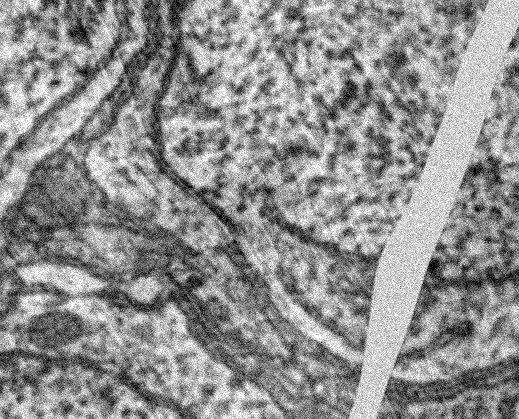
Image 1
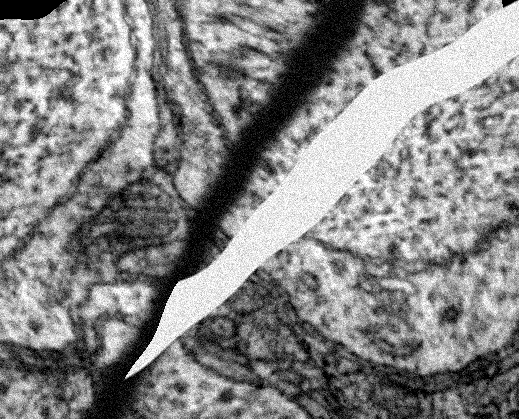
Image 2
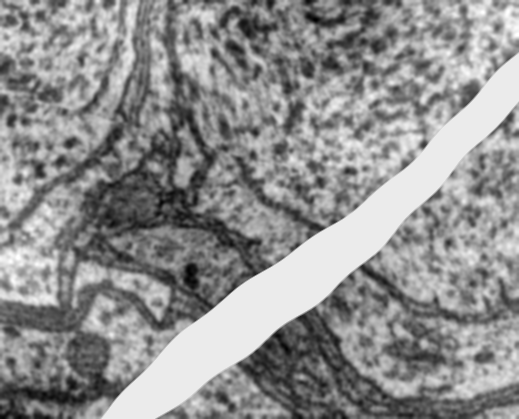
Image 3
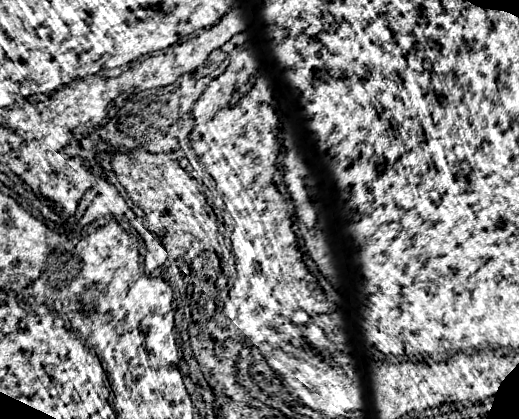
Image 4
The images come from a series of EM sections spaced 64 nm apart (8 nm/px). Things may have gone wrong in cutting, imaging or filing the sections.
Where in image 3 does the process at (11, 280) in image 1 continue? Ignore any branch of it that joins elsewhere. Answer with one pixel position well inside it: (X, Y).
(154, 292)

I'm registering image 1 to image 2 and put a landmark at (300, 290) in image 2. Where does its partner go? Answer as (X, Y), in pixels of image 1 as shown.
(279, 284)

